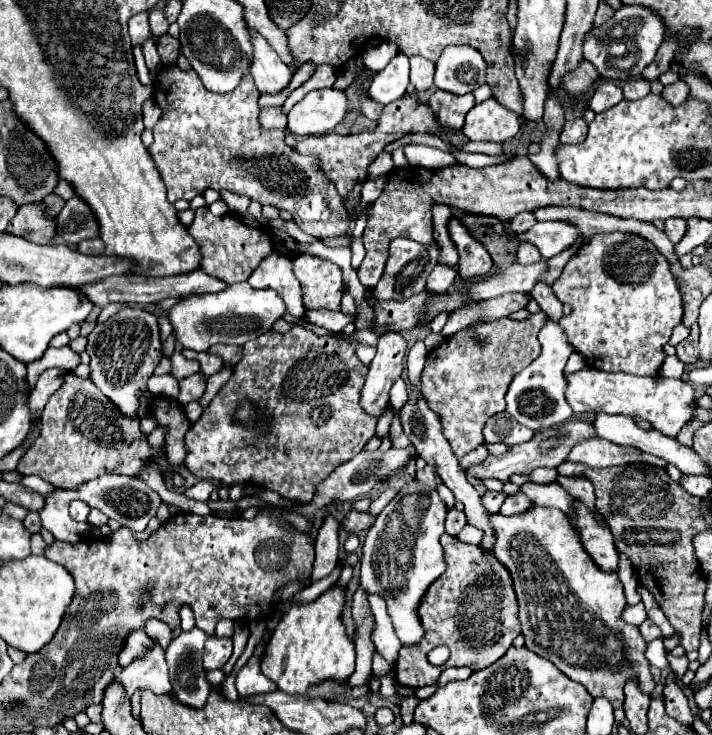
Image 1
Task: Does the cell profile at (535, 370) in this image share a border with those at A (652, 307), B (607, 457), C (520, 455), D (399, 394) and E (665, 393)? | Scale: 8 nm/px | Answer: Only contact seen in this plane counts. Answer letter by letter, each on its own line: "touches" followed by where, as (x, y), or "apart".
A: touches (566, 336)
B: apart
C: touches (554, 425)
D: apart
E: touches (567, 399)

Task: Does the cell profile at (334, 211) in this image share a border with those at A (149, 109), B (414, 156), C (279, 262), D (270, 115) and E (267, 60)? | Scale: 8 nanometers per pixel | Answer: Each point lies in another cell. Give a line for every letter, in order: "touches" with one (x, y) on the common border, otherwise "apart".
A: touches (161, 112)
B: apart
C: apart
D: touches (267, 129)
E: touches (255, 84)

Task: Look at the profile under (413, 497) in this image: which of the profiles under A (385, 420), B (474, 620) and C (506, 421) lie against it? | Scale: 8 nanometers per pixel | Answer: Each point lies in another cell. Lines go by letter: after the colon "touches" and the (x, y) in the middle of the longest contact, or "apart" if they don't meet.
A: apart
B: touches (426, 591)
C: apart

